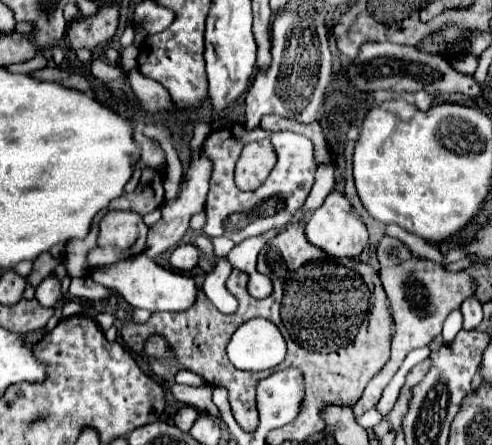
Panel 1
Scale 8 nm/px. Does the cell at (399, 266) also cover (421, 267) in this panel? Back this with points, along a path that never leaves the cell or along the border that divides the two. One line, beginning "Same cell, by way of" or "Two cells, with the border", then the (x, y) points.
Same cell, by way of (408, 268)

